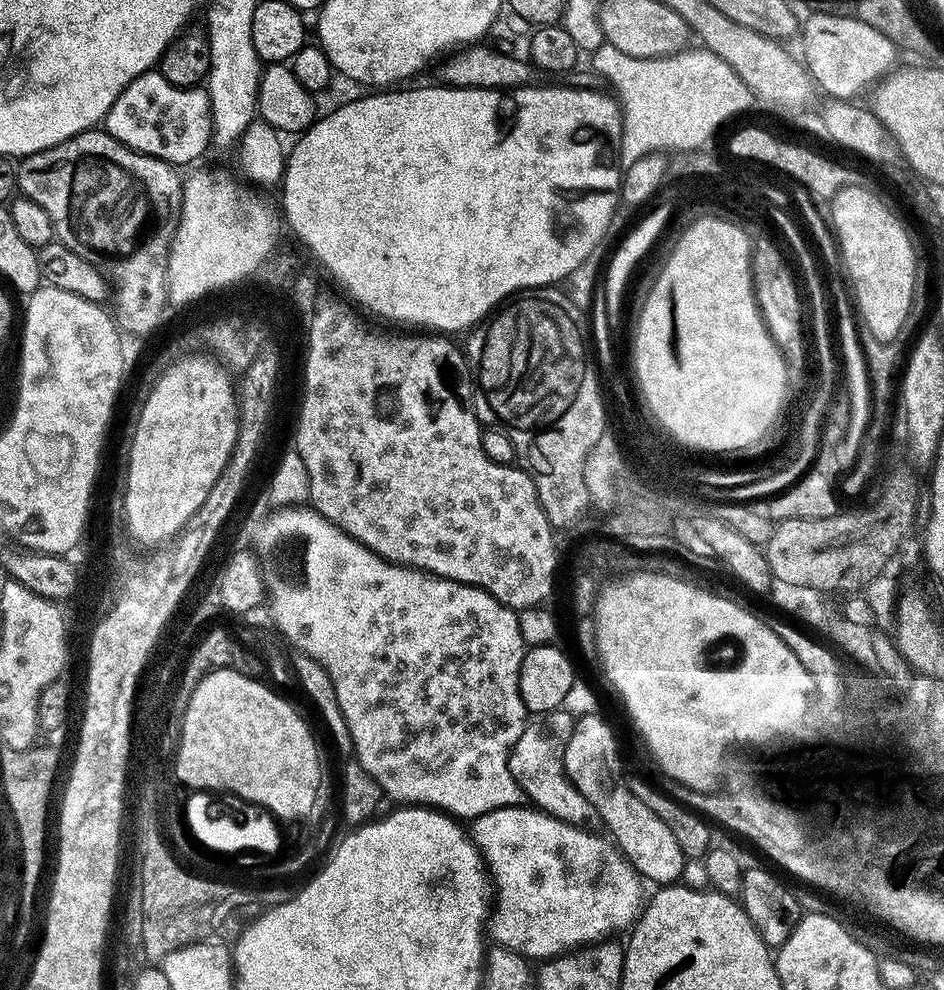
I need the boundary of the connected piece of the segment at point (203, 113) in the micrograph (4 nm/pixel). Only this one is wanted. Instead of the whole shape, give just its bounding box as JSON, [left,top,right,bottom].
[102,70,212,166]

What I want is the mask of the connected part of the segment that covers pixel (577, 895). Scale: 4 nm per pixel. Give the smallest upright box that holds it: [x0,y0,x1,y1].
[470,806,646,962]

